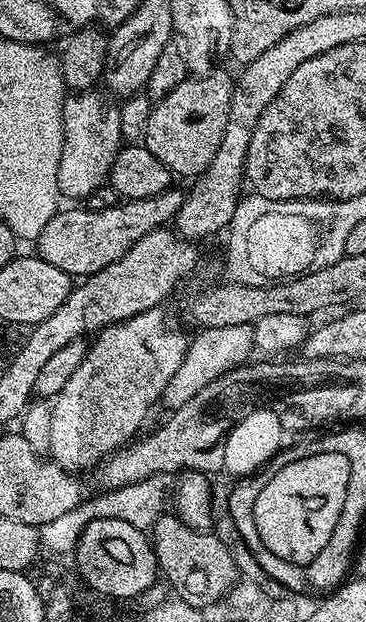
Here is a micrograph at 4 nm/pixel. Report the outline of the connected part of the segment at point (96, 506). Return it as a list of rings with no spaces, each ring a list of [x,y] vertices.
[[[151,479],[149,481],[141,481],[140,483],[129,484],[128,487],[107,490],[100,497],[85,498],[81,504],[70,511],[64,512],[52,522],[39,526],[39,544],[54,553],[71,554],[74,545],[80,539],[84,529],[88,523],[94,522],[96,519],[121,519],[124,523],[129,523],[137,529],[143,531],[153,528],[155,520],[165,512],[166,506],[166,487],[164,481],[160,479]]]

